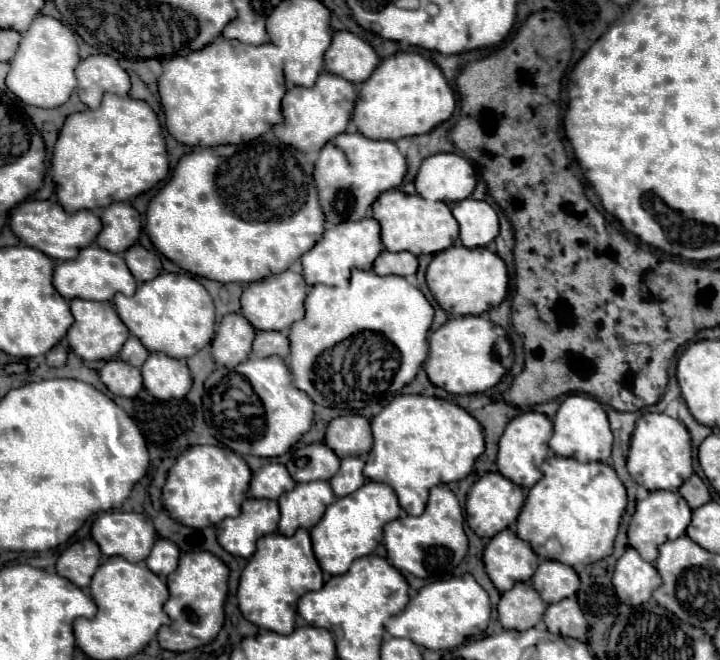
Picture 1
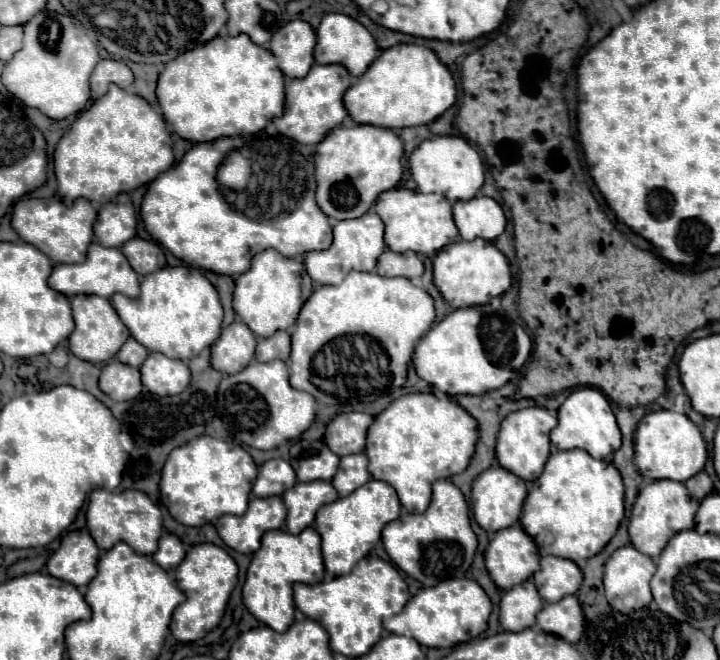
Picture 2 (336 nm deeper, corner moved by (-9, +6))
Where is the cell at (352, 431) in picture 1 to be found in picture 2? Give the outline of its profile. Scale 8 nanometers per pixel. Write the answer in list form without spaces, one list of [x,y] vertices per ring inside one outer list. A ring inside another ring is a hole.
[[[340,413],[328,423],[324,441],[340,457],[362,453],[366,445],[366,431],[372,421],[374,417],[366,413]]]

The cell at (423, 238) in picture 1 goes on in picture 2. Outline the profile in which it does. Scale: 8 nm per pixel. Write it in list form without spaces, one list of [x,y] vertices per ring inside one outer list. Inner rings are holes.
[[[390,189],[378,197],[374,209],[386,225],[386,245],[396,253],[414,251],[426,257],[434,257],[444,245],[456,243],[460,239],[452,219],[452,205],[440,193],[424,195],[410,189]]]

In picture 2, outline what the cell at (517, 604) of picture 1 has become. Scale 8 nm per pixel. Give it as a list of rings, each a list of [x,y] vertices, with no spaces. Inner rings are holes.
[[[532,581],[514,585],[502,595],[500,601],[500,625],[506,631],[522,631],[534,627],[536,613],[542,609],[542,599]]]

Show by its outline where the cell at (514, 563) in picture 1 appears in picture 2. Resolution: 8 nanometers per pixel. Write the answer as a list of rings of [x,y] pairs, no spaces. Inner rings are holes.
[[[506,527],[494,535],[486,553],[486,569],[500,589],[510,589],[538,571],[538,549],[518,527]]]

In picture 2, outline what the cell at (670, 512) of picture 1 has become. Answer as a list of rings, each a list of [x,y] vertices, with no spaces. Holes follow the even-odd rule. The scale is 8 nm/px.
[[[670,479],[652,481],[640,489],[636,503],[632,507],[630,525],[628,525],[630,541],[640,553],[646,553],[648,557],[658,559],[660,551],[666,547],[666,541],[670,541],[674,533],[694,527],[696,511],[698,511],[698,501],[688,495],[682,483],[670,481]]]

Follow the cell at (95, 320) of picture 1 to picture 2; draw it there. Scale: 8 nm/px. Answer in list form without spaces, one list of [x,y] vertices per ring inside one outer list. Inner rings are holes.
[[[74,295],[70,299],[70,305],[72,305],[74,321],[76,321],[76,329],[68,337],[70,351],[76,357],[90,361],[90,363],[104,363],[104,361],[112,359],[118,353],[118,349],[124,345],[124,341],[130,337],[130,333],[124,327],[124,323],[120,321],[120,317],[114,311],[114,307],[110,305],[110,301],[104,299],[104,297]]]

